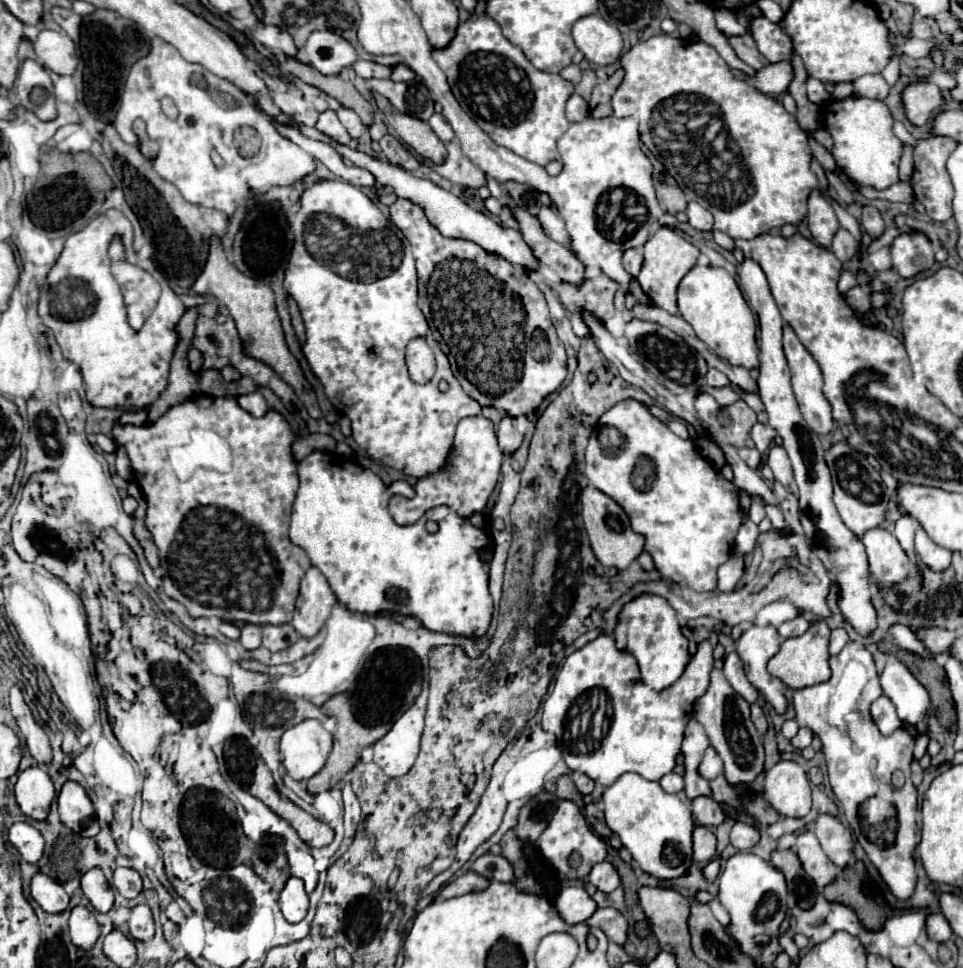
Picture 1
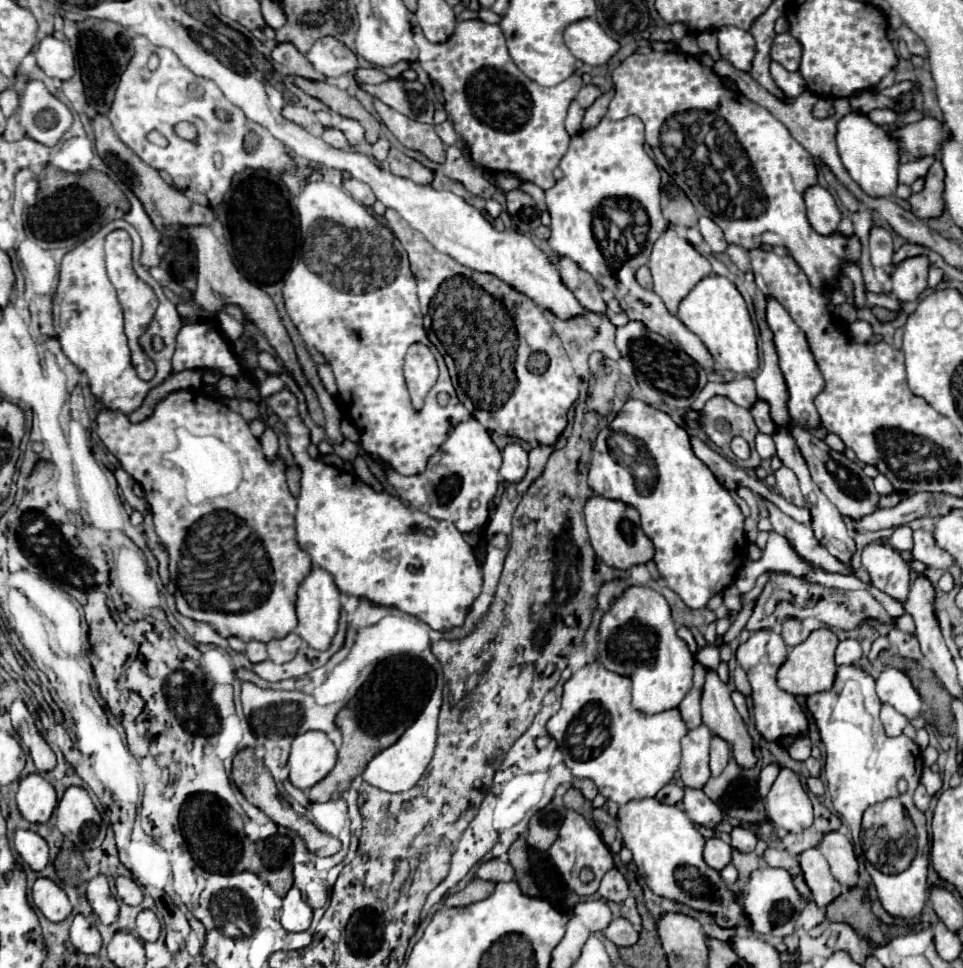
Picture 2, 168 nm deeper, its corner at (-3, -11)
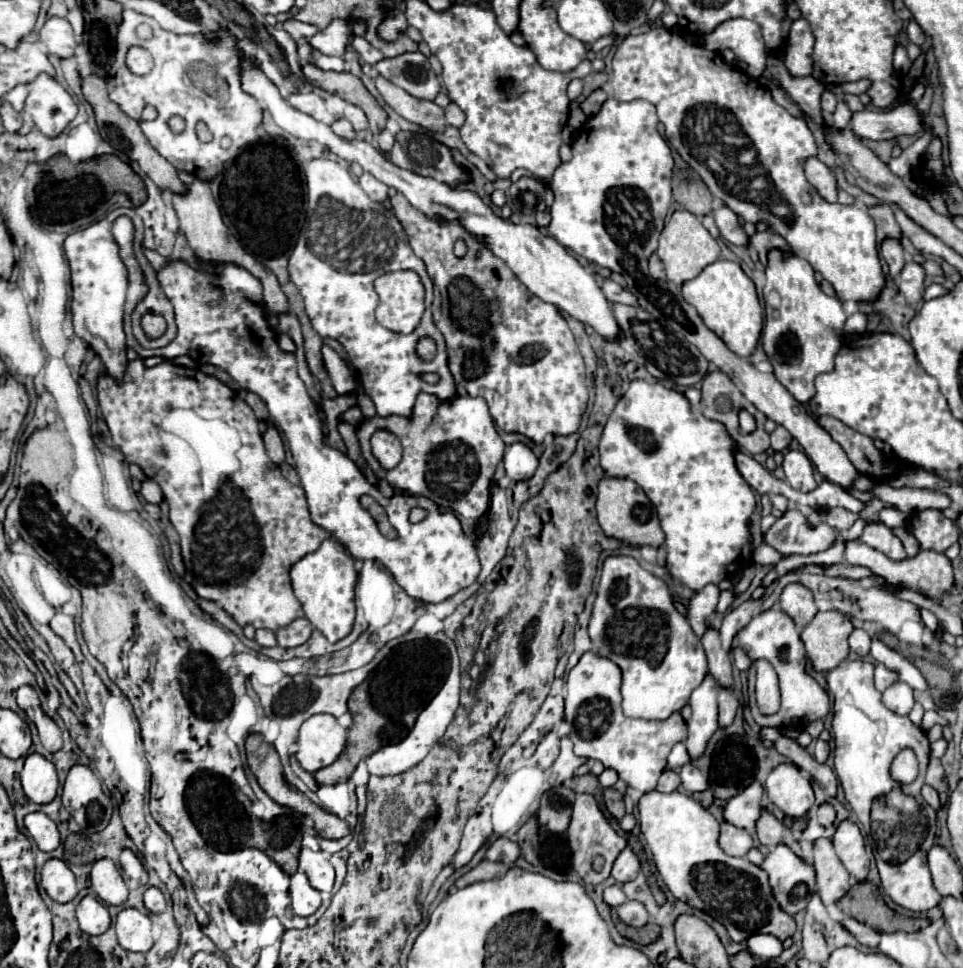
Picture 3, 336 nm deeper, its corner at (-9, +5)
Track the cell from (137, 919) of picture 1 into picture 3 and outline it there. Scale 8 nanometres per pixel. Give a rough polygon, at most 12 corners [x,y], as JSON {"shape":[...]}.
{"shape":[[148,888],[144,906],[158,914],[166,908],[164,894]]}

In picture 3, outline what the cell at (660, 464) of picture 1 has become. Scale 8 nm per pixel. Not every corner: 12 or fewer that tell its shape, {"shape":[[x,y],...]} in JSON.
{"shape":[[634,380],[606,476],[656,506],[694,592],[752,562],[752,488],[720,422]]}

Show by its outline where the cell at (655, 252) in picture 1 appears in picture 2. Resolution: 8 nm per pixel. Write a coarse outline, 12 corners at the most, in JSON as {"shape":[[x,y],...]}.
{"shape":[[668,228],[648,268],[654,292],[676,314],[712,272],[710,262]]}

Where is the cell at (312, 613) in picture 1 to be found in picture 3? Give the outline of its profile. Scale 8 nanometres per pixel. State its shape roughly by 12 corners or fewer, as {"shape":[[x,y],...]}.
{"shape":[[332,540],[292,566],[304,616],[330,642],[352,630],[356,572]]}

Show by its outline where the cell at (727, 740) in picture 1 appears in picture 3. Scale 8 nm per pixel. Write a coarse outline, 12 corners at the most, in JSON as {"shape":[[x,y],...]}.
{"shape":[[718,632],[702,636],[708,672],[720,688],[734,684],[730,654],[722,650]]}

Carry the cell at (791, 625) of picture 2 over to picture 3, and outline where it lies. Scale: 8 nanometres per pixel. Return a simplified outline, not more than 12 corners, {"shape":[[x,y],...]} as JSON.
{"shape":[[788,584],[778,606],[802,630],[818,612],[812,592]]}

